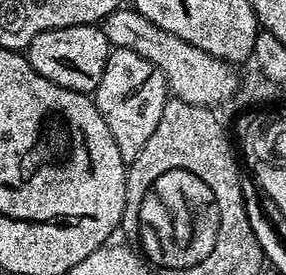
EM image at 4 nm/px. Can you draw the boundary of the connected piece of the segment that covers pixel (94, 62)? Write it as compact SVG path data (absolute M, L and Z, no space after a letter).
M98 24L74 25L41 31L41 35L28 43L25 56L38 73L45 75L45 79L66 89L91 95L101 83L101 75L105 75L105 63L112 48Z

